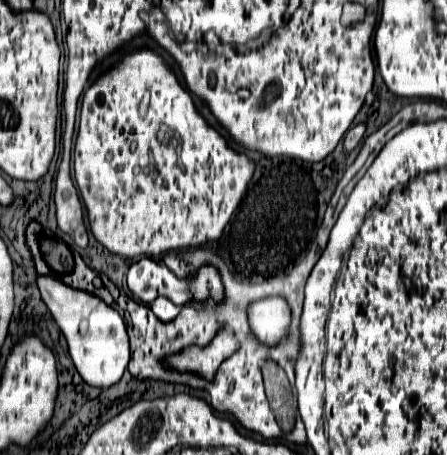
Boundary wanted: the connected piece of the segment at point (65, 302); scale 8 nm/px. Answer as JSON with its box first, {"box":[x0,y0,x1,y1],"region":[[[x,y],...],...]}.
{"box":[36,275,130,389],"region":[[[38,275],[36,285],[40,289],[40,295],[52,313],[54,321],[58,323],[60,331],[64,333],[68,341],[70,357],[80,373],[80,377],[94,387],[106,389],[120,381],[122,373],[126,371],[126,365],[130,361],[130,349],[128,349],[128,335],[124,319],[114,311],[114,307],[102,303],[96,295],[90,295],[88,291],[78,291],[74,287],[66,287],[60,279],[54,279],[54,275]]]}

